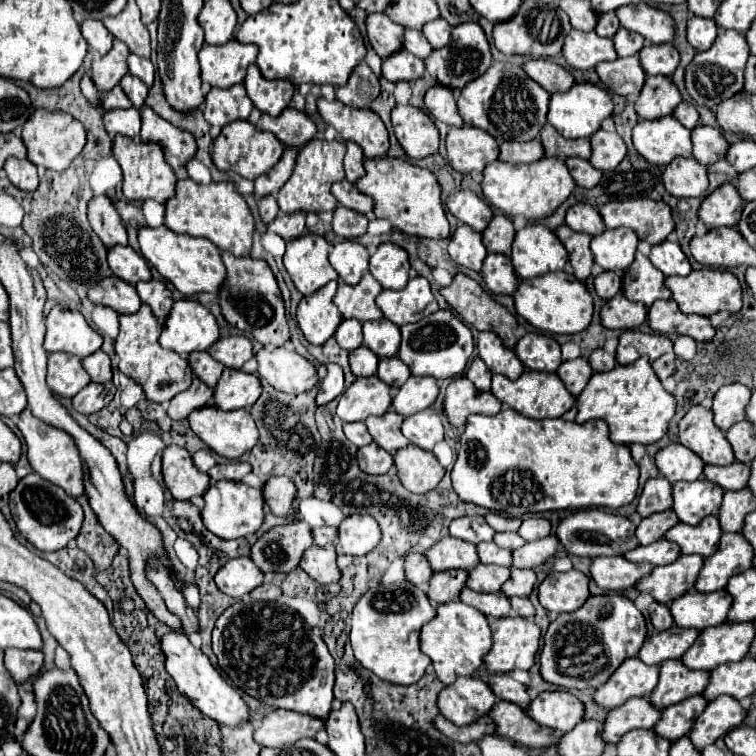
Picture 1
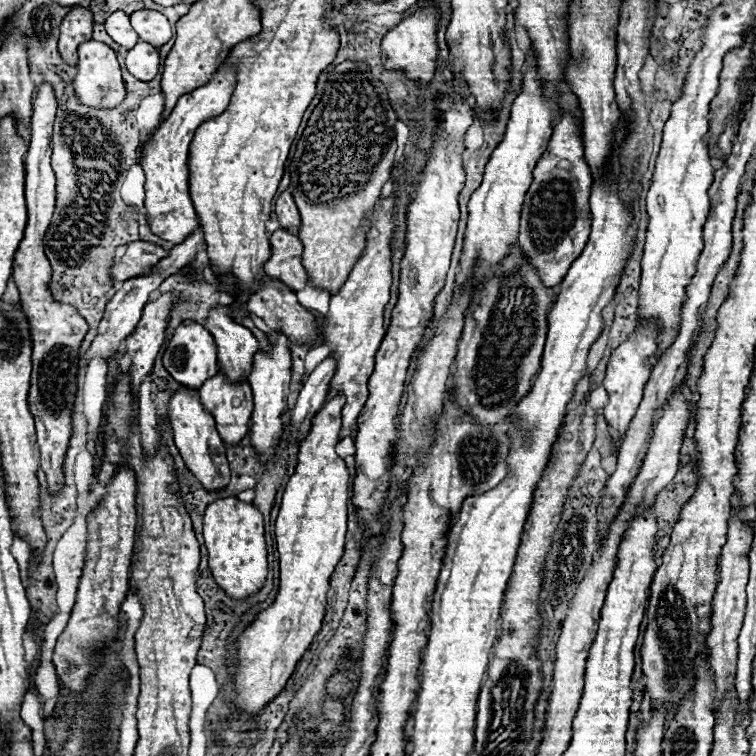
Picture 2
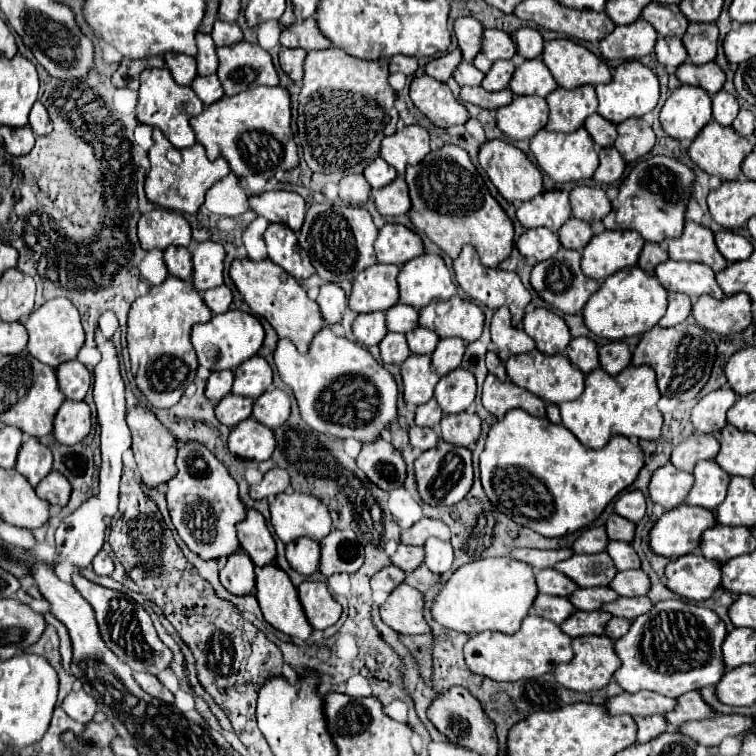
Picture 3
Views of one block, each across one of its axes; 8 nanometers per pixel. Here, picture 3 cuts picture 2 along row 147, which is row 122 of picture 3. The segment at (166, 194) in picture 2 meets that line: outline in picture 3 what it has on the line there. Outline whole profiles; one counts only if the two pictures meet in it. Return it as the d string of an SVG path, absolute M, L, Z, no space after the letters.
M146 68L140 74L140 100L138 100L138 108L136 108L136 116L142 124L160 128L162 134L176 146L176 148L188 148L196 142L196 134L190 126L190 118L198 116L204 110L202 100L198 100L198 96L194 96L192 88L180 86L174 82L172 74L168 68Z

